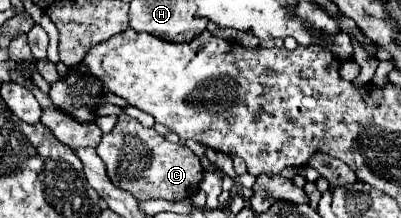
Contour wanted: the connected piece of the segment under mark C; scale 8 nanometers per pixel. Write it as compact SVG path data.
M126 113L118 115L116 127L102 137L96 151L106 163L110 181L132 193L138 201L188 199L194 195L194 191L198 191L204 177L204 167L200 165L200 159L186 145L166 141L154 129L144 129L136 119Z

